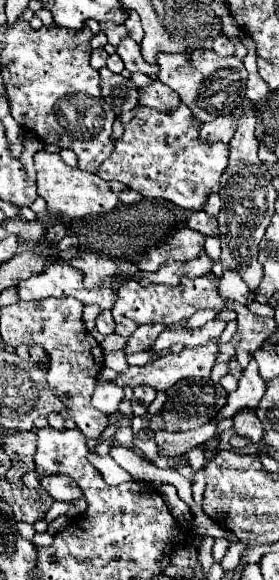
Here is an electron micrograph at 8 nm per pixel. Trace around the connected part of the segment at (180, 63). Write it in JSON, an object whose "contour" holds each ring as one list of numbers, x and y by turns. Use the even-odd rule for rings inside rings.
{"contour":[[192,49,186,53,158,53,158,79,172,87,202,123,220,115,230,115,246,99,248,71,236,57,220,57,212,49]]}

